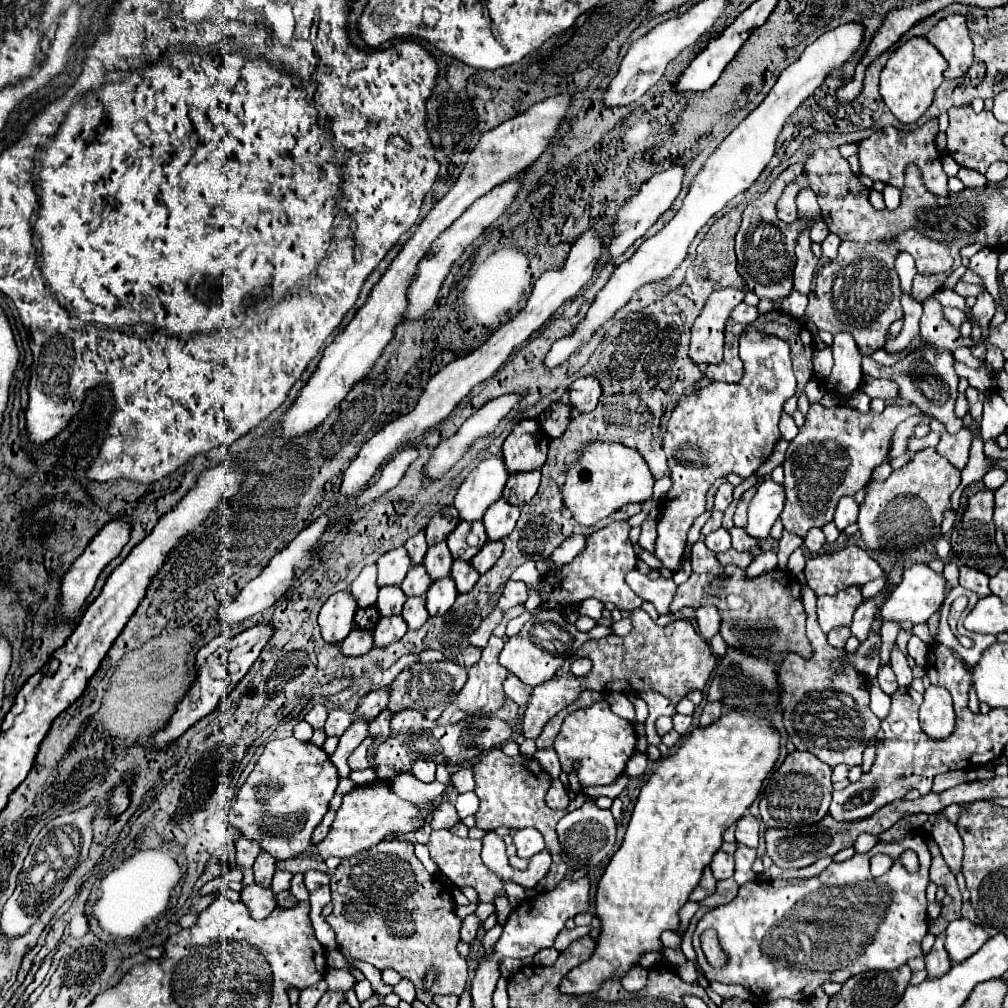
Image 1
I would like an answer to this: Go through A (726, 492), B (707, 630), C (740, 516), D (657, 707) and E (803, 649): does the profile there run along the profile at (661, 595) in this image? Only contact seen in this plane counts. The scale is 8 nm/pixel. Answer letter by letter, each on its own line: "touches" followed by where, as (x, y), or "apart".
A: apart
B: apart
C: apart
D: apart
E: touches (672, 599)

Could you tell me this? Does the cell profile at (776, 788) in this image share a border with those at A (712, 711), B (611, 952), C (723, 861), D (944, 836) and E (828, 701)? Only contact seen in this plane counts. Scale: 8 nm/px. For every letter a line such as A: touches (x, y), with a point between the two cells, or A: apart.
A: apart
B: touches (765, 781)
C: apart
D: apart
E: touches (816, 757)

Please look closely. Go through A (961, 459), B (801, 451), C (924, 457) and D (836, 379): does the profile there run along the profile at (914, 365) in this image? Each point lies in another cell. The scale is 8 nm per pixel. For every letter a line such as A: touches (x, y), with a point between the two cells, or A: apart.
A: touches (956, 432)
B: touches (916, 405)
C: apart
D: touches (860, 366)

